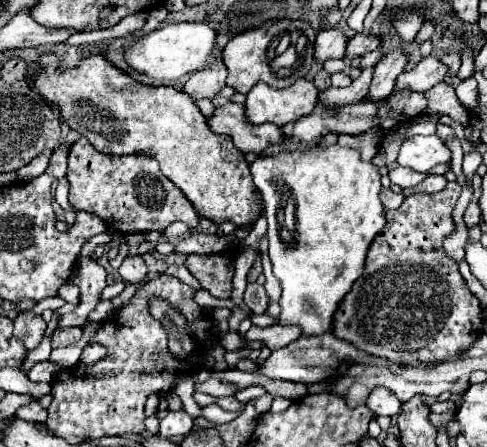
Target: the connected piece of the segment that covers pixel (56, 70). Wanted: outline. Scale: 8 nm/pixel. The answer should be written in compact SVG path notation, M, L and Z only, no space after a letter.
M54 54L42 56L42 68L34 76L34 86L48 102L60 110L64 122L88 138L96 150L110 156L144 154L156 158L160 162L162 174L186 194L202 218L208 218L216 224L230 220L238 228L252 228L262 216L262 196L252 182L244 154L234 146L232 138L218 136L208 130L204 114L186 92L178 92L172 86L144 86L112 66L102 56L88 56L80 62L78 68L66 70Z

